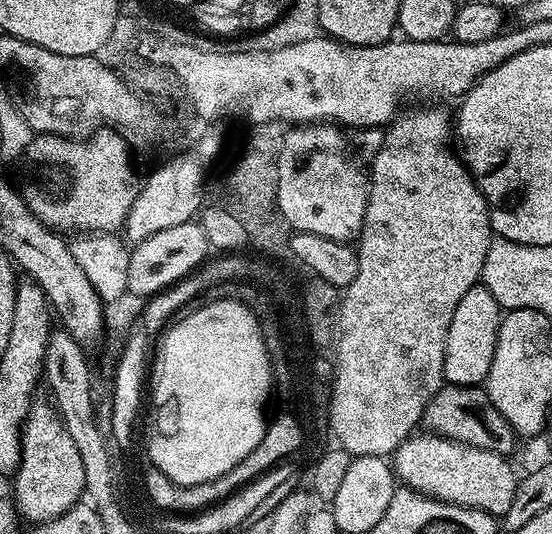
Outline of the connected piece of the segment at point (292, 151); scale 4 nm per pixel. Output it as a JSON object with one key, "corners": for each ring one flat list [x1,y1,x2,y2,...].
{"corners":[[332,122,297,124,285,134,277,158,277,192,275,207,284,215,283,223,296,232,318,234,327,240,352,242,364,225,368,205,369,177,360,167,350,140]]}

